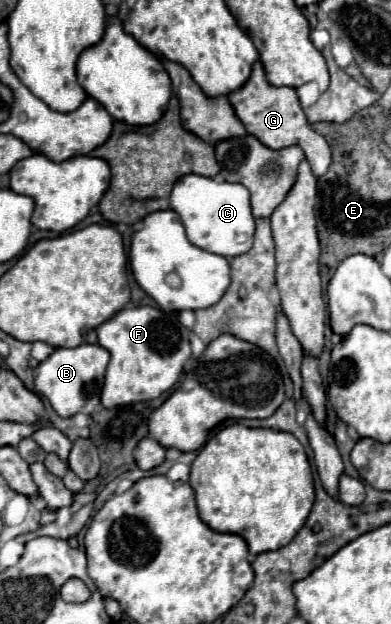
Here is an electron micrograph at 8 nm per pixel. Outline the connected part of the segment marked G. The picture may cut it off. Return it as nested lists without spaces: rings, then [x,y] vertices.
[[[256,61],[252,65],[252,73],[250,73],[248,81],[240,89],[232,91],[228,95],[228,99],[234,105],[234,111],[238,113],[246,131],[250,135],[258,137],[266,147],[282,149],[282,147],[298,145],[304,151],[304,155],[306,155],[306,159],[308,159],[316,177],[320,177],[328,171],[332,159],[330,159],[330,147],[328,147],[326,139],[310,127],[304,111],[300,109],[298,95],[292,87],[274,87],[266,81],[266,75],[264,75],[264,69],[262,69],[260,61]]]

